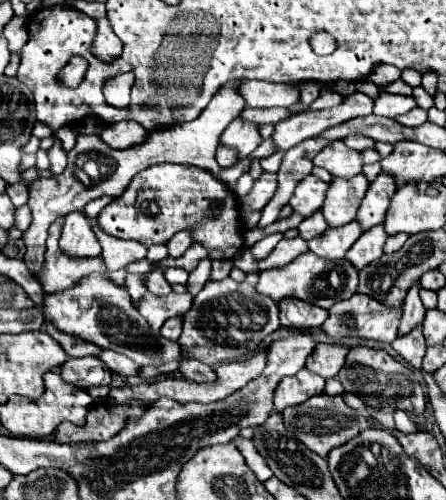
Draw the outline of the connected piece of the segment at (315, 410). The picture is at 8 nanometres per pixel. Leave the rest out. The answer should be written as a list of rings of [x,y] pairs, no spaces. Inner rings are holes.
[[[326,393],[316,395],[314,399],[308,399],[302,405],[288,407],[282,417],[284,417],[286,429],[290,433],[294,433],[310,451],[314,451],[322,457],[326,457],[330,453],[330,449],[348,443],[350,439],[354,439],[360,433],[356,411],[352,407],[348,407],[342,397],[330,397]]]

